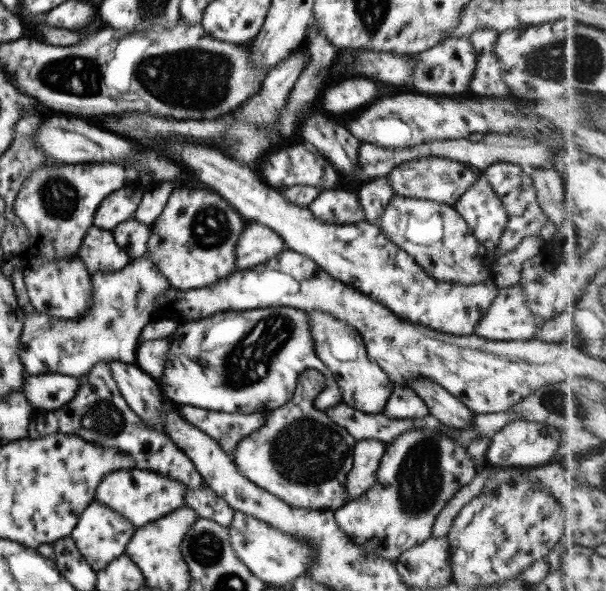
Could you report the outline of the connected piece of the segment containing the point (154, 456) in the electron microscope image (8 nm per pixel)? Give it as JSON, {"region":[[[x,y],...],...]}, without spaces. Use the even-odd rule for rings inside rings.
{"region":[[[108,362],[97,364],[78,380],[80,380],[80,387],[76,395],[65,406],[52,412],[47,411],[46,414],[42,409],[35,412],[28,429],[28,438],[32,431],[40,431],[42,436],[64,433],[76,435],[100,447],[115,448],[130,453],[138,469],[152,470],[186,484],[188,493],[186,493],[184,506],[194,508],[199,517],[210,519],[222,527],[229,527],[233,520],[234,509],[226,503],[225,499],[222,499],[222,496],[208,487],[192,460],[168,439],[168,435],[160,433],[130,409],[112,377]]]}

